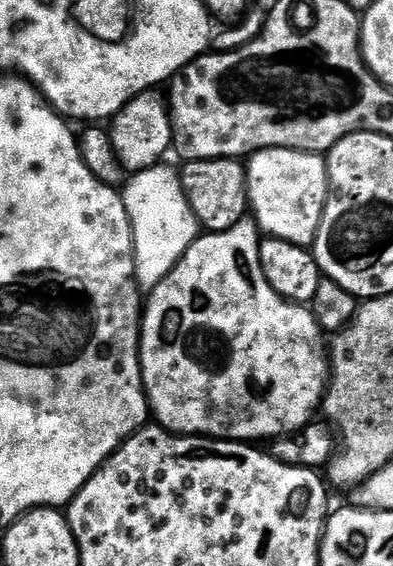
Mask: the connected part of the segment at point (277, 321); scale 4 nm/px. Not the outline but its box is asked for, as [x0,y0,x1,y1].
[141,220,331,444]

